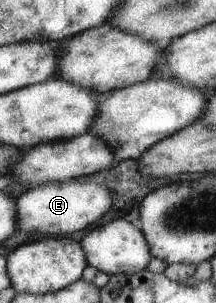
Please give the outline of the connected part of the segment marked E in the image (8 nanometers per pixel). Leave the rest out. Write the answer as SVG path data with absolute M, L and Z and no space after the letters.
M54 181L36 188L30 188L20 196L17 204L17 228L36 232L39 236L66 237L72 232L86 228L96 218L100 218L112 204L110 192L104 186L88 182Z

